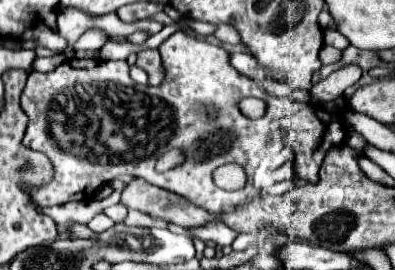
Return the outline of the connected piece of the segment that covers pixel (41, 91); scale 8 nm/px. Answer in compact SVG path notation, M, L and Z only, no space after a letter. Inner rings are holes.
M178 30L158 48L162 58L162 64L166 70L166 80L160 86L140 86L132 82L128 74L128 64L126 60L78 60L70 58L62 62L56 70L42 74L42 72L30 72L28 84L22 92L22 110L28 114L28 128L24 134L24 146L32 150L44 152L52 164L54 164L54 180L42 188L42 194L32 194L32 198L40 206L56 206L56 204L66 204L74 198L90 198L96 194L96 190L108 182L112 182L118 176L134 176L142 178L150 184L156 184L164 190L170 190L174 194L180 194L194 202L196 206L202 206L210 212L230 212L238 206L238 200L244 196L244 202L250 198L250 186L252 186L252 176L254 176L254 156L258 156L258 148L264 148L264 140L270 138L270 134L278 128L294 128L298 124L298 118L302 114L310 114L310 148L308 156L296 156L294 168L296 176L304 182L318 182L318 170L328 154L328 148L322 148L324 134L328 130L328 124L320 118L318 108L312 104L302 104L294 102L290 98L276 98L268 96L256 82L246 78L244 74L236 72L230 62L228 62L228 52L220 46L214 46L210 42L204 42L204 38L198 38L196 34ZM240 96L256 96L264 98L268 108L266 114L258 120L246 118L238 108L236 100ZM54 120L60 122L60 132L54 132ZM178 148L184 152L184 162L168 172L158 172L156 160L172 150ZM228 162L240 164L246 174L248 174L248 184L242 190L236 192L226 192L218 188L212 180L212 172Z

